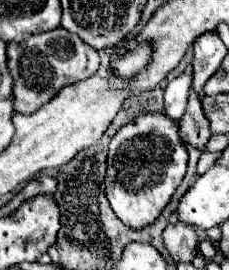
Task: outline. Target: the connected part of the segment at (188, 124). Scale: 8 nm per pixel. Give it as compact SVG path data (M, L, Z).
M191 92L187 112L179 120L179 126L181 126L181 138L187 144L191 144L191 146L195 146L199 150L205 150L205 146L207 146L207 142L211 138L211 128L209 128L207 116L203 114L201 100L197 98L195 92Z

